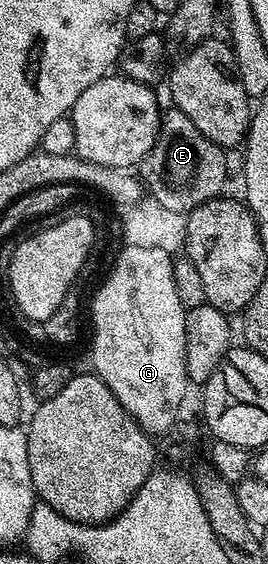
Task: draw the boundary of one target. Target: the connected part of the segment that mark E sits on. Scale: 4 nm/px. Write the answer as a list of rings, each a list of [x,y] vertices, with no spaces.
[[[170,108],[161,115],[155,143],[138,163],[136,174],[153,201],[171,212],[187,215],[225,191],[222,189],[226,186],[226,158],[222,154],[225,154],[223,147],[208,140],[208,136],[184,116],[184,112]]]

